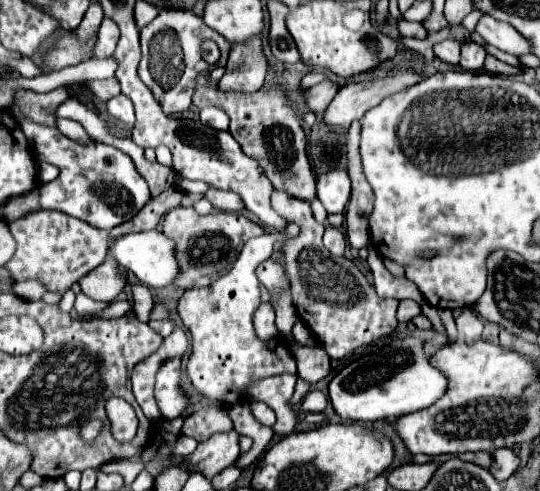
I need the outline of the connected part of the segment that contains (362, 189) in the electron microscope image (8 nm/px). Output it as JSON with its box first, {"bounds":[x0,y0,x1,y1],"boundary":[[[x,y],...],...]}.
{"bounds":[347,121,373,249],"boundary":[[[355,121],[347,131],[349,149],[349,177],[353,183],[351,201],[347,205],[347,237],[351,247],[361,249],[369,245],[369,215],[373,211],[373,189],[367,183],[359,157],[359,123]]]}

